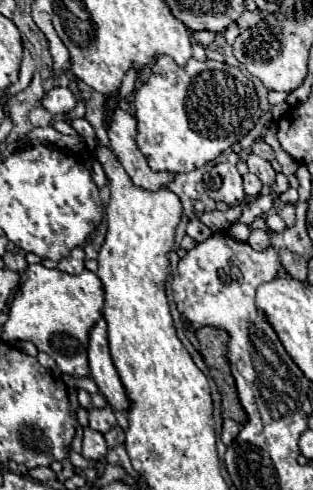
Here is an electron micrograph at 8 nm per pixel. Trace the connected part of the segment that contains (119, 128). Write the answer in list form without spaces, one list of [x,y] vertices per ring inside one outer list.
[[[116,110],[112,124],[108,128],[108,138],[112,144],[114,154],[118,156],[118,162],[124,166],[126,174],[132,178],[132,182],[144,190],[158,190],[164,188],[170,182],[168,172],[152,172],[146,164],[146,158],[140,154],[136,146],[136,120],[132,114],[124,110]]]

